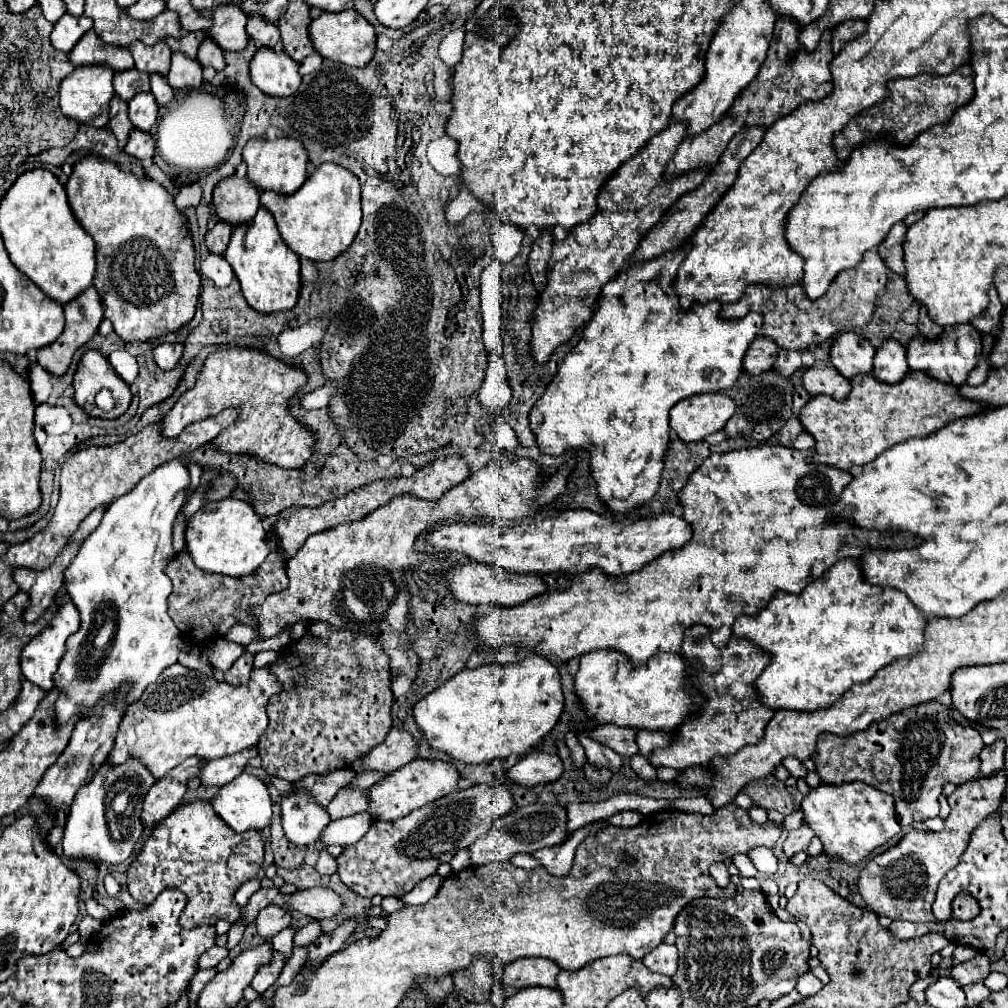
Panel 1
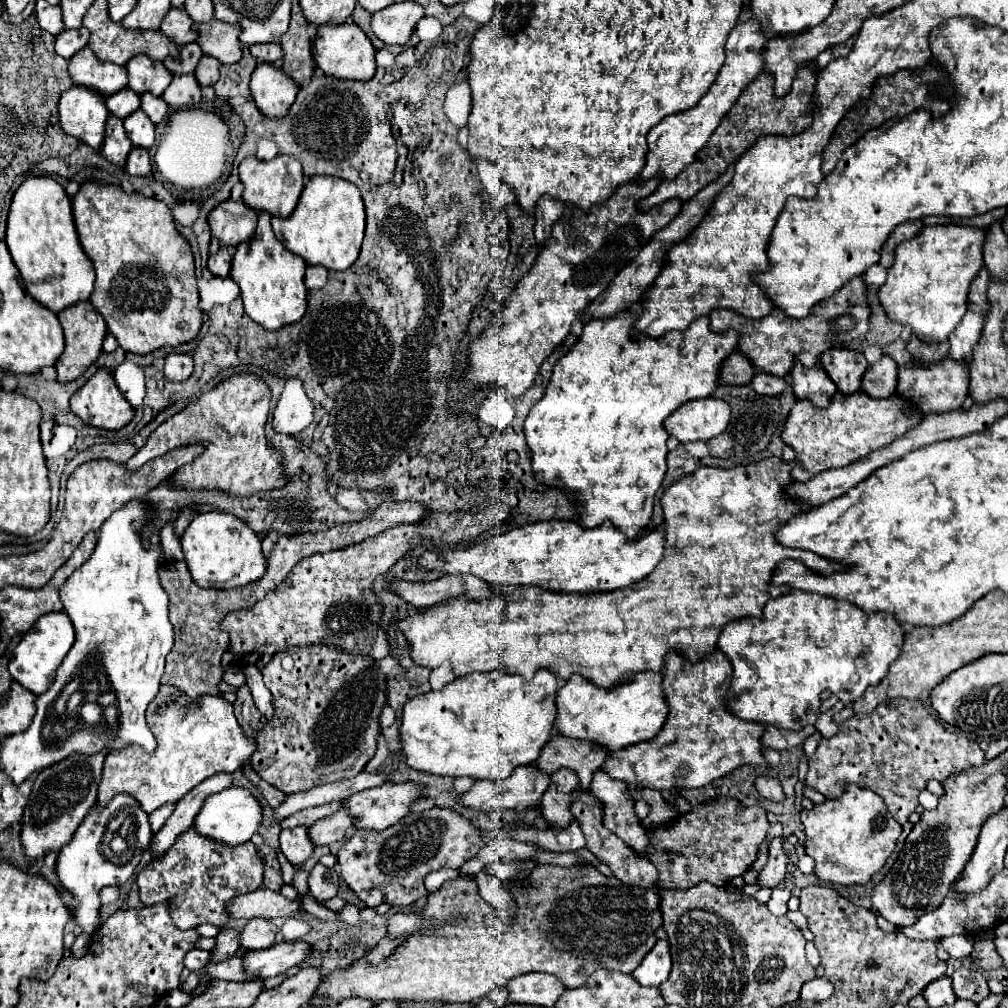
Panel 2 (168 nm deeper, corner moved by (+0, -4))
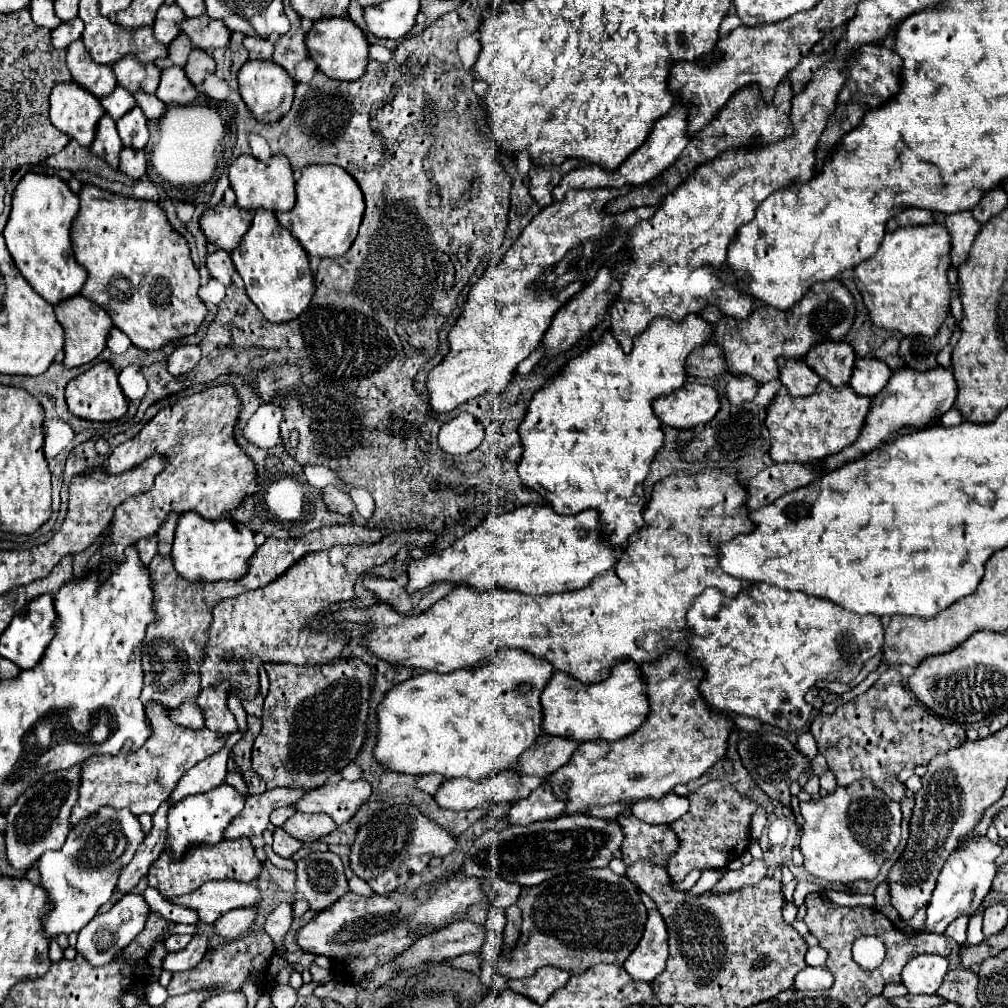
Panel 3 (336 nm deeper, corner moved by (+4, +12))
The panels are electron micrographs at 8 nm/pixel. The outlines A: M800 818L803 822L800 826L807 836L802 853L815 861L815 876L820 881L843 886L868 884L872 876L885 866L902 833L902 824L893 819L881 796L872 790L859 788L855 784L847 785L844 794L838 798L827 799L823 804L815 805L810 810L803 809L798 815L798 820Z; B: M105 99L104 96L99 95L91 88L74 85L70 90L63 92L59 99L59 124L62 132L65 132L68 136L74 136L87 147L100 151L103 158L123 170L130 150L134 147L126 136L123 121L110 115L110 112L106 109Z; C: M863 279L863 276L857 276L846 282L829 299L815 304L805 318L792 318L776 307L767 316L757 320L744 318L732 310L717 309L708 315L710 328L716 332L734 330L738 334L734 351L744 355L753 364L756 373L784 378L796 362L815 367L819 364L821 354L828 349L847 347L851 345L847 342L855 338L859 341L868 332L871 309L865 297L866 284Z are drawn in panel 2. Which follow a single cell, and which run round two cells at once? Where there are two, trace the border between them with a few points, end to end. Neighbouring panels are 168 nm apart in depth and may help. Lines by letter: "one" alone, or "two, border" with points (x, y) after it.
A: one
B: two, border (110, 115), (105, 121), (104, 136), (99, 148), (100, 150)
C: one

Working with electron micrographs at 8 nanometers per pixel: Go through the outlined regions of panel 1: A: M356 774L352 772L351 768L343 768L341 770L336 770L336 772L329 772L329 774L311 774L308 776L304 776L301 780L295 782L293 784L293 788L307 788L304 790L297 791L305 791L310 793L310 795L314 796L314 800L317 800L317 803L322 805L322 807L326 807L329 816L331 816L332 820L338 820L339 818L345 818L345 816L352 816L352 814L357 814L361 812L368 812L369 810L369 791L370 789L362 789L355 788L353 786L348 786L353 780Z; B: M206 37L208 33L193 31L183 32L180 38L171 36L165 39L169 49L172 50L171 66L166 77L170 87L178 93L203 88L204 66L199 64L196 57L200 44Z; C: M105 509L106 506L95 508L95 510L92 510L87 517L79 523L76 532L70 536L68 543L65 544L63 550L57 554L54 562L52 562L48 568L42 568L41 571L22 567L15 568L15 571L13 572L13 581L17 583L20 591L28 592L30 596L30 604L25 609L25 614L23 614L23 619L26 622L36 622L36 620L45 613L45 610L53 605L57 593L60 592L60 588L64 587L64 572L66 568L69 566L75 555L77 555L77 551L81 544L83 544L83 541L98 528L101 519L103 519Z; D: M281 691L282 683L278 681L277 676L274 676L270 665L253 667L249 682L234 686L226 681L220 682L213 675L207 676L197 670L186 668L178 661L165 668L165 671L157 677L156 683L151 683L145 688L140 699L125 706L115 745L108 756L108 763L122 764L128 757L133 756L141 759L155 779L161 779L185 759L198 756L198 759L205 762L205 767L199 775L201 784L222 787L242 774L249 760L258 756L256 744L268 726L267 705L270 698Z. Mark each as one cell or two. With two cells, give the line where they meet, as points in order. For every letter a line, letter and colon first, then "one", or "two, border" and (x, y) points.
A: two, border (347, 786), (344, 785), (331, 798), (326, 807)
B: two, border (172, 52), (180, 51), (195, 59)
C: one
D: two, border (255, 747), (246, 747), (234, 754), (208, 759), (205, 762)

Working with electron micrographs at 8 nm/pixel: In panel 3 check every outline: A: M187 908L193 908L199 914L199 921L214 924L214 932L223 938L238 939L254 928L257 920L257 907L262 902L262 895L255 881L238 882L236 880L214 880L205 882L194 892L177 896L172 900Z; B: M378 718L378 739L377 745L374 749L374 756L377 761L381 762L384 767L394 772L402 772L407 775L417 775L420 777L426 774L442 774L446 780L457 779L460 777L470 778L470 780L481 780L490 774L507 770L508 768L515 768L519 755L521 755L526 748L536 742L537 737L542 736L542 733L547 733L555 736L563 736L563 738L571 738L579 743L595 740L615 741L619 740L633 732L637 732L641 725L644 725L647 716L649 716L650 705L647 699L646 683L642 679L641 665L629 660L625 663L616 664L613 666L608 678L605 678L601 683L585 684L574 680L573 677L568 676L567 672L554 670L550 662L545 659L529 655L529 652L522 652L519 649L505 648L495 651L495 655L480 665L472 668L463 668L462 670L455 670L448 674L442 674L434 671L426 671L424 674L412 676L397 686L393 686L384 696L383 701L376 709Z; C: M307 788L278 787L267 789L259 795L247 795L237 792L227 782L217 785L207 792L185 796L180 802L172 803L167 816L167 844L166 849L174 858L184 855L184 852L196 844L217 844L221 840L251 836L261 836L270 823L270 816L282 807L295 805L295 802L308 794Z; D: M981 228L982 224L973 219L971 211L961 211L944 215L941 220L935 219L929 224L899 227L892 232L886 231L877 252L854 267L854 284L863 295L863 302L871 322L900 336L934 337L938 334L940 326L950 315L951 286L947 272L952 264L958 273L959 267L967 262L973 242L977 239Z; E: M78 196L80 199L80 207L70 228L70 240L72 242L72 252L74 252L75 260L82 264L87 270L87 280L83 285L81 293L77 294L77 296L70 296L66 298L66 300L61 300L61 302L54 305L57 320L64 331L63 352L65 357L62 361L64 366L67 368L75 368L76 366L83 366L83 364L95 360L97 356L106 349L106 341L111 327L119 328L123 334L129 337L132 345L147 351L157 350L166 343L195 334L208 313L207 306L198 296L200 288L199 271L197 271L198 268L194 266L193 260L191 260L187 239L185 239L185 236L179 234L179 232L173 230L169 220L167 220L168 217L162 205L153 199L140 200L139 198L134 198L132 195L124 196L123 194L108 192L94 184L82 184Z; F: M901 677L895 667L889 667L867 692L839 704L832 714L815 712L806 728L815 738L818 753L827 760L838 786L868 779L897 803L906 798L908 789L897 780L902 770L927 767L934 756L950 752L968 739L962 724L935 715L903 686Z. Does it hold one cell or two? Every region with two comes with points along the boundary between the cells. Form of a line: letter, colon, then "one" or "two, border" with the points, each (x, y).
A: two, border (255, 907), (246, 906), (229, 909), (214, 923)
B: two, border (554, 670), (548, 677), (539, 697), (542, 710), (540, 726), (542, 732)
C: two, border (245, 797), (242, 809), (224, 829), (224, 838)
D: two, border (941, 220), (951, 237), (950, 260), (952, 263)
E: two, border (79, 293), (98, 304), (108, 314), (113, 326)
F: one

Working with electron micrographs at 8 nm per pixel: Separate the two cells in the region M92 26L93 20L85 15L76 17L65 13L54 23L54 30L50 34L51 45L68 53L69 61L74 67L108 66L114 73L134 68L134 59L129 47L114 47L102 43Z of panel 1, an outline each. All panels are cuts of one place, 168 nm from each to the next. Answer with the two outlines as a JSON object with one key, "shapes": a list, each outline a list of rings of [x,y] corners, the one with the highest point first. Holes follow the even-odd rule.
{"shapes":[[[[65,13],[54,23],[54,30],[50,34],[51,45],[69,53],[92,26],[93,20],[85,15],[76,17]]],[[[93,29],[85,32],[68,58],[74,67],[108,66],[114,73],[134,68],[134,59],[129,47],[114,47],[102,43]]]]}

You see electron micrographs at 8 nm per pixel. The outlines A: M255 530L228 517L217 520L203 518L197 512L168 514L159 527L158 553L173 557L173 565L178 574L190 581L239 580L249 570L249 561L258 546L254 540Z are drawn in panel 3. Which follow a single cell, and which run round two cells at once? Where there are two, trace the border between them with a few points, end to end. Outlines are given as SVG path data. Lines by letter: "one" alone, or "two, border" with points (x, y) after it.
A: two, border (180, 515), (176, 521), (170, 554)

